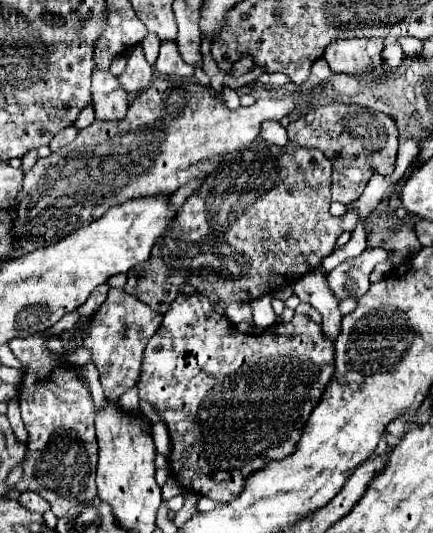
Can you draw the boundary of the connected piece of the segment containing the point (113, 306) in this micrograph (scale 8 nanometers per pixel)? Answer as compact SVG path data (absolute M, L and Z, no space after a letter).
M110 289L108 299L90 319L90 331L86 333L82 343L84 347L92 349L92 361L100 371L100 381L104 385L104 393L108 399L118 399L126 389L138 383L144 347L148 339L158 331L160 323L162 315L154 313L148 305L124 293L122 289Z

